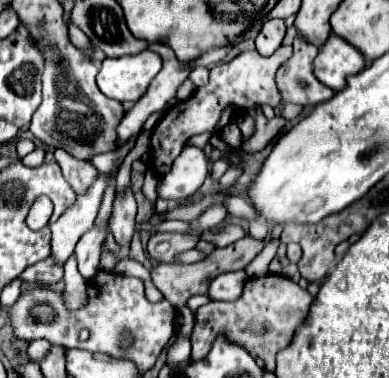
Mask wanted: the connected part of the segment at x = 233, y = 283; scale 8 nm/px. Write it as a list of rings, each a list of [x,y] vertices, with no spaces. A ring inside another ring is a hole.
[[[231,271],[217,275],[209,285],[209,297],[213,301],[235,301],[241,297],[243,283],[247,281],[245,271]]]

